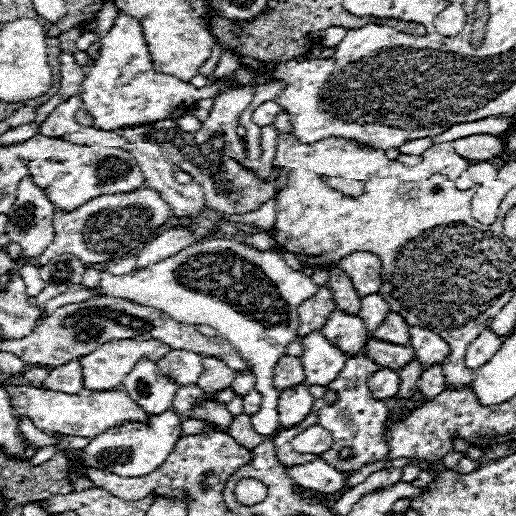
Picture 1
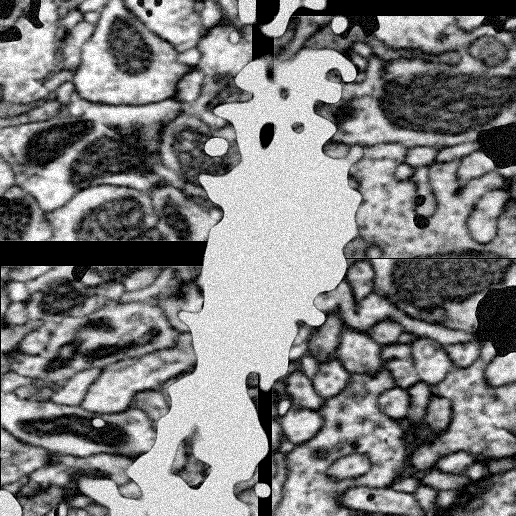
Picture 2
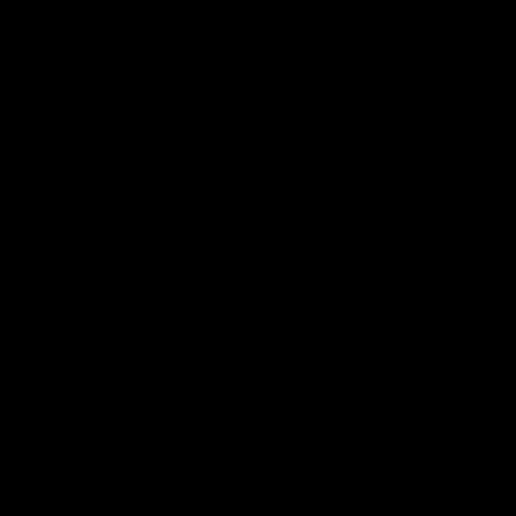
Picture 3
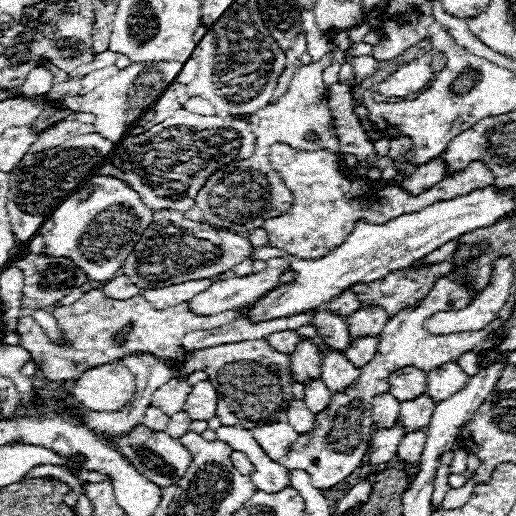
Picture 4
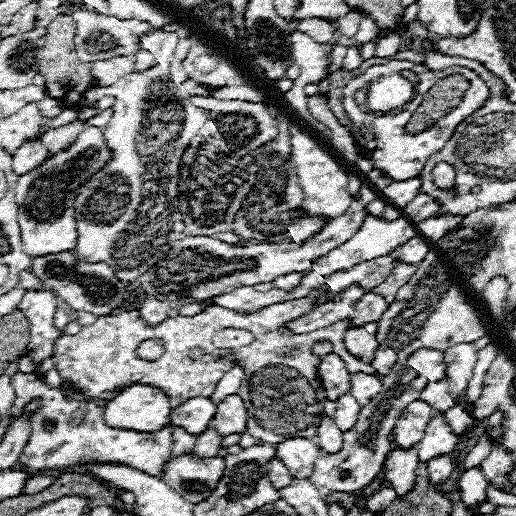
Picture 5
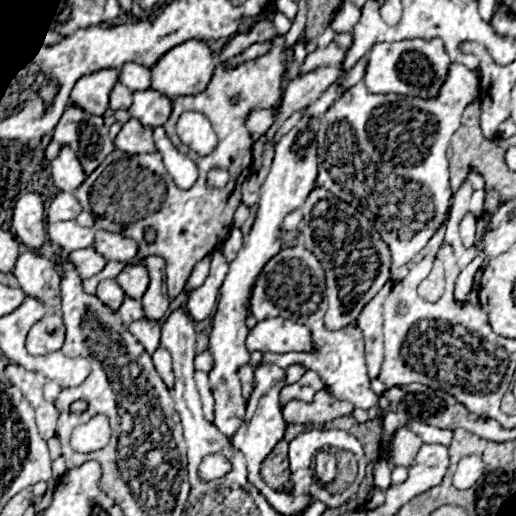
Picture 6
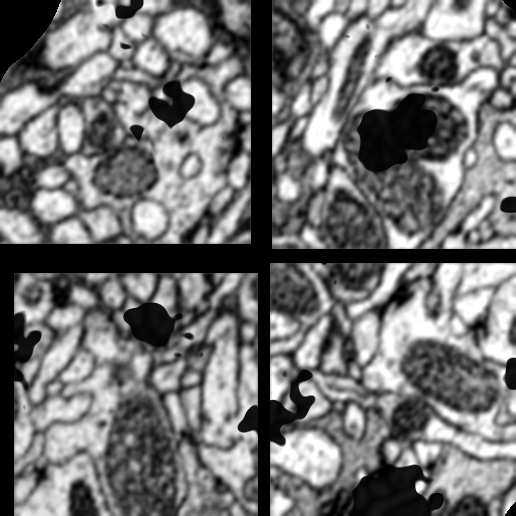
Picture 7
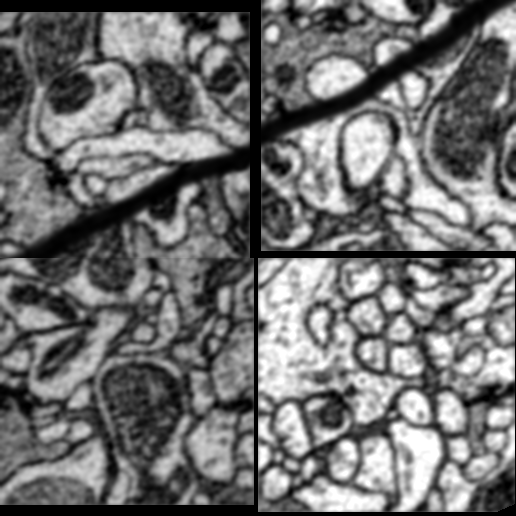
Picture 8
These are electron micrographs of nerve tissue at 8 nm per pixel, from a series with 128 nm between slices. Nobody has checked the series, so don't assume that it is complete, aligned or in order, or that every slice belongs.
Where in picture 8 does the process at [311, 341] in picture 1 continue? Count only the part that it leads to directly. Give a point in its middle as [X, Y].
[415, 406]

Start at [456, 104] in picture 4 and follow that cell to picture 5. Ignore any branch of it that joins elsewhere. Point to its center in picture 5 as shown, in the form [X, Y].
[401, 155]

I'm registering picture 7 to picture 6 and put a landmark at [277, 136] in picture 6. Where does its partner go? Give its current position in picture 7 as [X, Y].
[303, 118]

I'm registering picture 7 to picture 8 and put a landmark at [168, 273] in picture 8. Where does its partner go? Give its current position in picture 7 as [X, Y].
[317, 163]

